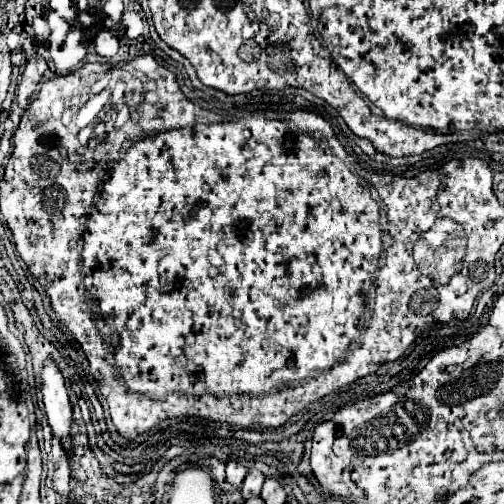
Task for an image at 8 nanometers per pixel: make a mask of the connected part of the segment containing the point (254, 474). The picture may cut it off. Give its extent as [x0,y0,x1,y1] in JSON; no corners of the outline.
[242,469,264,499]

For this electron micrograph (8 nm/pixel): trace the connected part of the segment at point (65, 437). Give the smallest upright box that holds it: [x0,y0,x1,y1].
[40,359,72,449]

